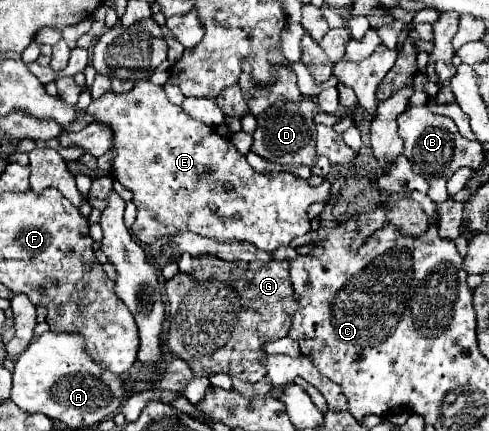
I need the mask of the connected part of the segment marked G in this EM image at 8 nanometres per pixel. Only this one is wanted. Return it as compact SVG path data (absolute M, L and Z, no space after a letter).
M195 256L193 272L177 272L165 284L165 292L169 298L169 334L165 346L177 358L185 360L195 376L211 376L211 374L229 374L237 376L245 382L259 382L265 376L265 366L261 358L265 356L263 344L273 342L277 338L287 336L291 326L291 316L297 310L297 294L293 294L293 286L289 282L289 262L273 260L273 262L225 262L215 256Z

